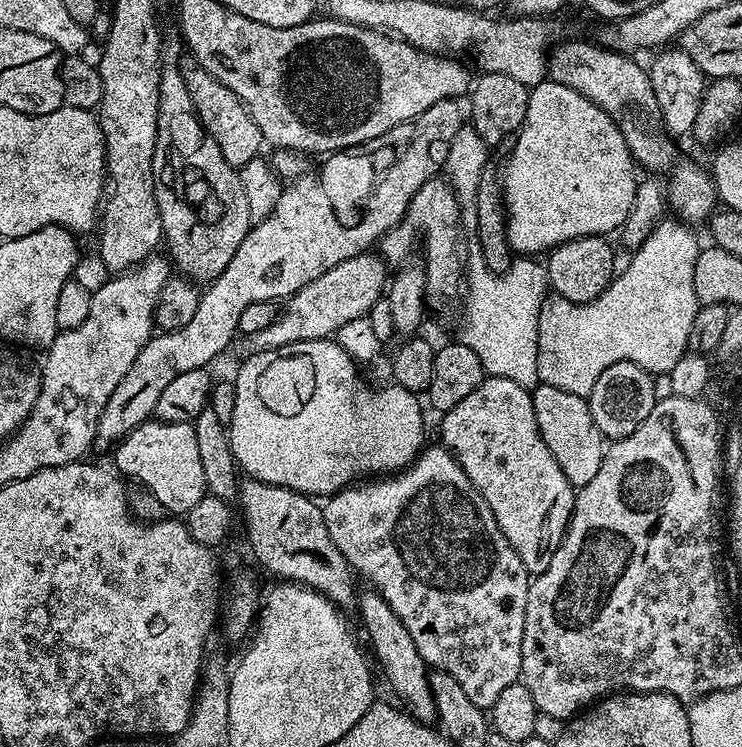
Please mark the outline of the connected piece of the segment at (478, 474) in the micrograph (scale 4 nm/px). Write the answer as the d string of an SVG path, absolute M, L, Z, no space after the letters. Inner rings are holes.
M488 376L478 386L478 390L462 398L458 406L443 413L439 419L439 443L447 448L462 466L466 478L491 510L506 542L510 542L510 546L522 560L522 566L530 574L544 572L546 566L550 566L550 558L554 558L572 517L574 489L566 474L562 474L562 466L554 462L550 446L542 442L538 418L534 418L531 391L518 386L518 382L510 382L510 378Z

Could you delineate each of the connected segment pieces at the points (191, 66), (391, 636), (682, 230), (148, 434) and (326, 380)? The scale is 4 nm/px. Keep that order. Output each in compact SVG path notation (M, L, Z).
M184 58L181 59L179 66L184 71L186 90L190 90L190 98L194 102L198 118L214 138L214 142L218 142L218 150L222 150L222 158L226 158L226 162L230 162L232 168L239 170L246 162L261 155L260 147L265 147L266 141L262 130L258 130L258 122L254 122L254 118L248 113L247 106L229 88L222 86L218 78L202 70L198 61Z
M375 590L361 591L358 596L358 616L364 619L364 632L368 635L367 647L372 647L371 655L376 655L375 663L378 672L388 679L390 687L396 691L395 699L402 705L403 711L413 716L419 724L429 726L436 724L436 707L434 706L434 694L430 690L430 669L427 662L418 654L418 646L414 646L414 638L410 638L410 630L402 626L402 622L394 610Z
M665 218L648 235L640 247L631 253L632 261L613 279L594 302L572 304L566 298L549 295L538 314L538 374L540 383L558 386L570 394L588 397L598 374L614 362L629 360L653 374L666 374L686 355L690 326L696 317L694 294L694 262L702 247L693 229L676 218Z
M153 418L140 424L115 445L114 468L121 477L142 484L162 502L165 513L187 514L208 491L206 473L198 455L198 438L192 424L162 424Z
M335 339L307 340L306 342L290 342L281 348L253 352L245 355L244 365L234 375L236 397L234 398L234 418L228 428L228 438L232 441L232 452L236 456L237 465L244 468L249 477L261 480L263 484L273 484L289 488L295 492L303 492L313 498L324 498L333 492L341 492L349 487L357 478L376 478L381 474L395 474L401 468L408 467L425 447L424 441L424 412L420 409L417 393L389 383L389 388L380 388L377 392L366 393L360 380L356 377L357 361Z

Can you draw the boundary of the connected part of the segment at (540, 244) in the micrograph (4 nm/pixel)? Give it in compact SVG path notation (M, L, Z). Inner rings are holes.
M545 82L538 87L531 89L528 94L528 109L526 110L526 118L519 132L515 133L514 141L516 145L512 148L512 153L508 156L508 161L502 167L502 179L504 182L504 210L506 213L506 227L508 230L508 246L516 254L547 254L552 249L557 248L559 244L570 242L574 238L582 238L583 236L604 236L612 234L615 230L623 229L624 219L630 214L632 203L634 202L634 194L638 183L637 165L632 159L630 150L626 146L626 140L622 138L622 134L618 130L618 126L607 116L598 106L594 106L594 102L590 102L582 94L578 94L574 90L570 90L570 86L565 84L553 84Z

